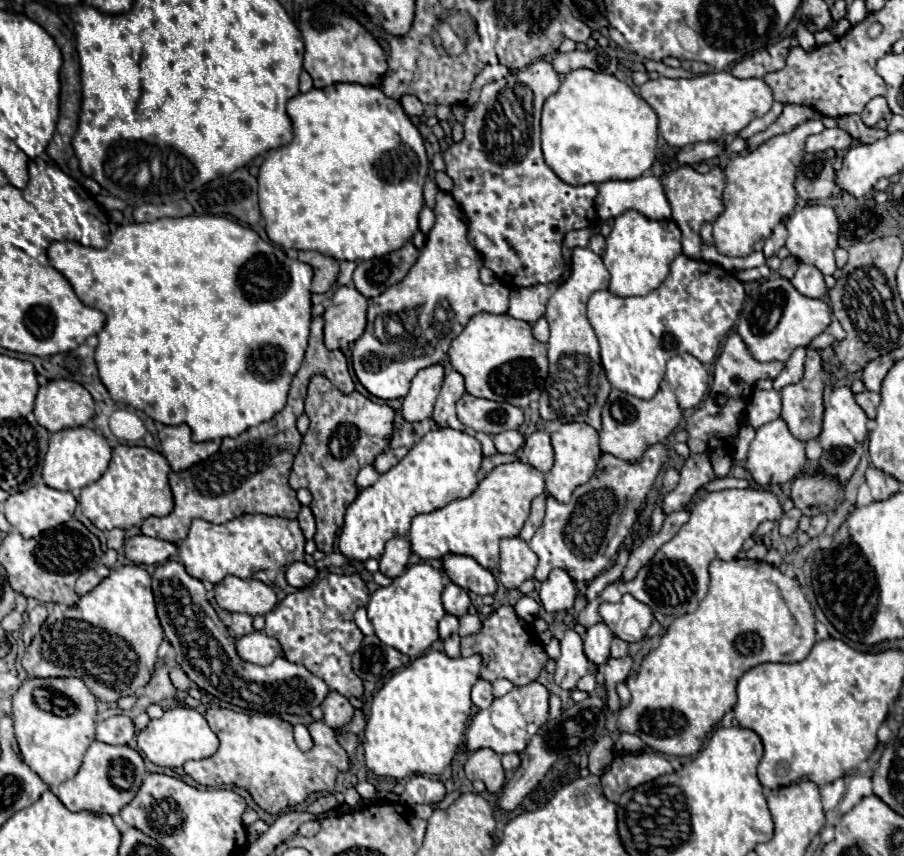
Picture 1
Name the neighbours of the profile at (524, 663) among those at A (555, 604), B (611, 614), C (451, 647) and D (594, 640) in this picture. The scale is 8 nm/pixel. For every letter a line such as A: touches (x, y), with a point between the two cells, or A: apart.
A: apart
B: apart
C: touches (460, 645)
D: apart

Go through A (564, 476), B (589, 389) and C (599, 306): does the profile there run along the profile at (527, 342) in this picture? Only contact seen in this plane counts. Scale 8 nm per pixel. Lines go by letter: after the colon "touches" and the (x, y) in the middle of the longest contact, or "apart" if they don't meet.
A: apart
B: touches (547, 374)
C: apart

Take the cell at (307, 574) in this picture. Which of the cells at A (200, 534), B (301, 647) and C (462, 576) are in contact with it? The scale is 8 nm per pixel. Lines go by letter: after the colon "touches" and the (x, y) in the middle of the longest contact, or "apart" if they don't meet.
A: touches (292, 563)
B: touches (308, 585)
C: apart

